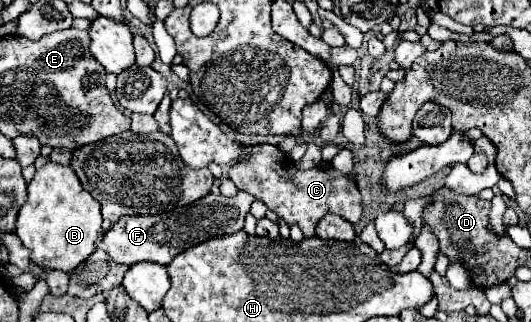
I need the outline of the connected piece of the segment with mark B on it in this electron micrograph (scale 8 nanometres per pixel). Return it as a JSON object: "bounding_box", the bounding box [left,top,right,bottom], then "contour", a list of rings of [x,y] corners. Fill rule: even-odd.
{"bounding_box":[16,162,102,272],"contour":[[[46,162],[28,184],[28,198],[18,210],[16,234],[32,252],[30,262],[44,270],[72,272],[94,250],[102,232],[100,204],[80,186],[74,170],[56,162]]]}

